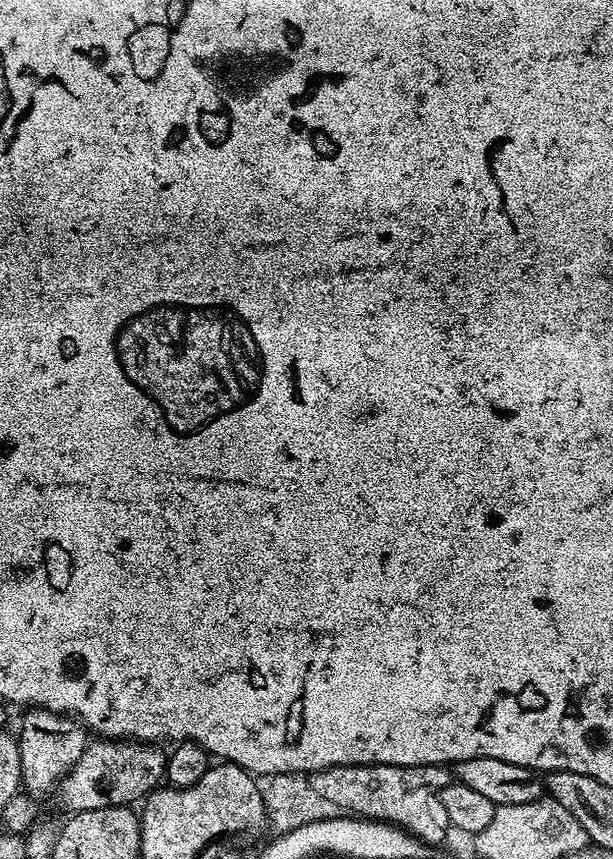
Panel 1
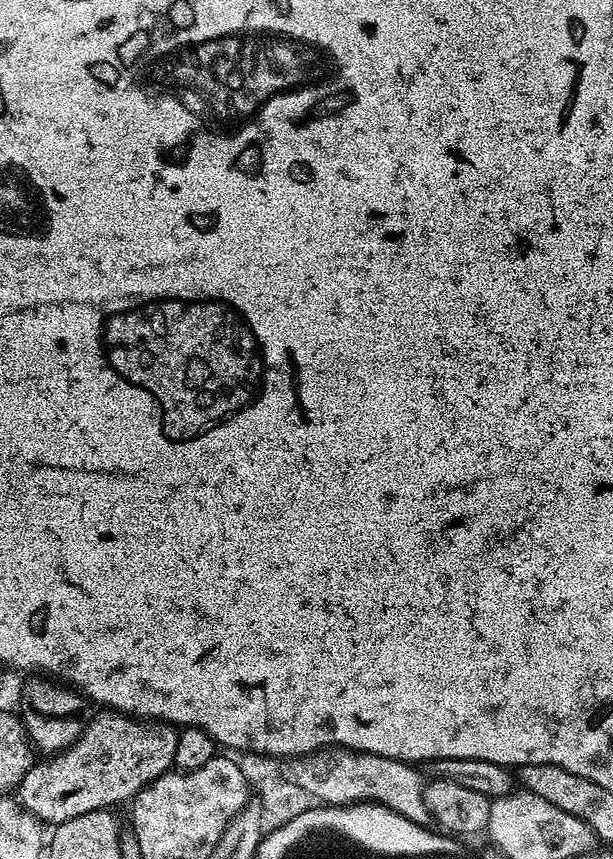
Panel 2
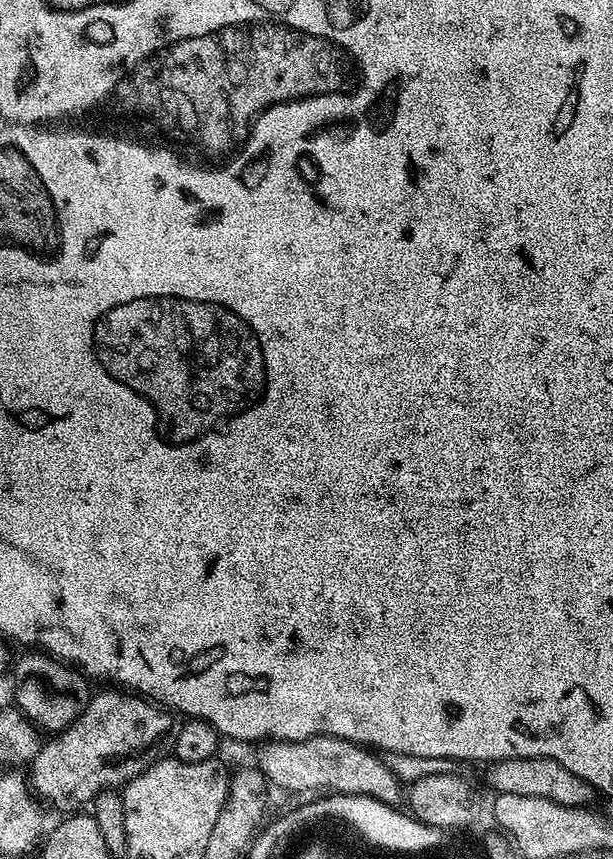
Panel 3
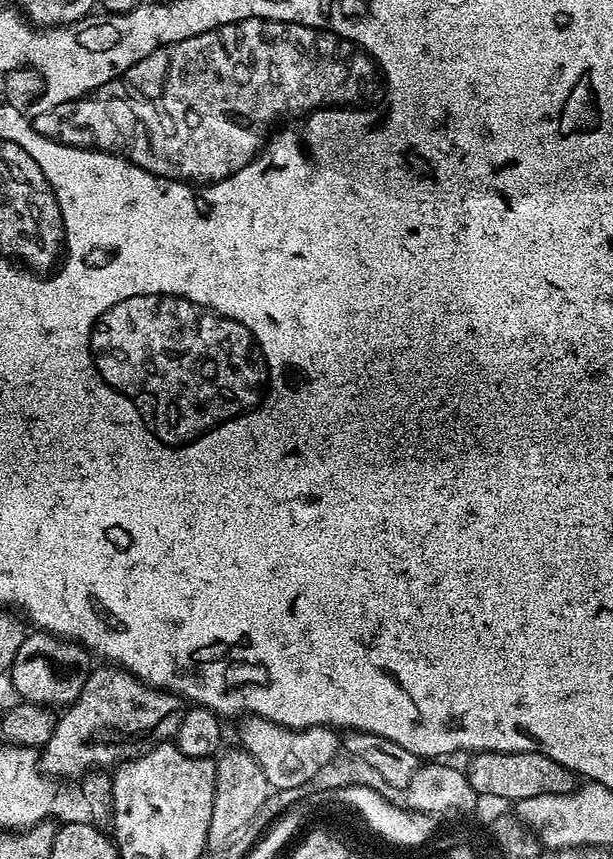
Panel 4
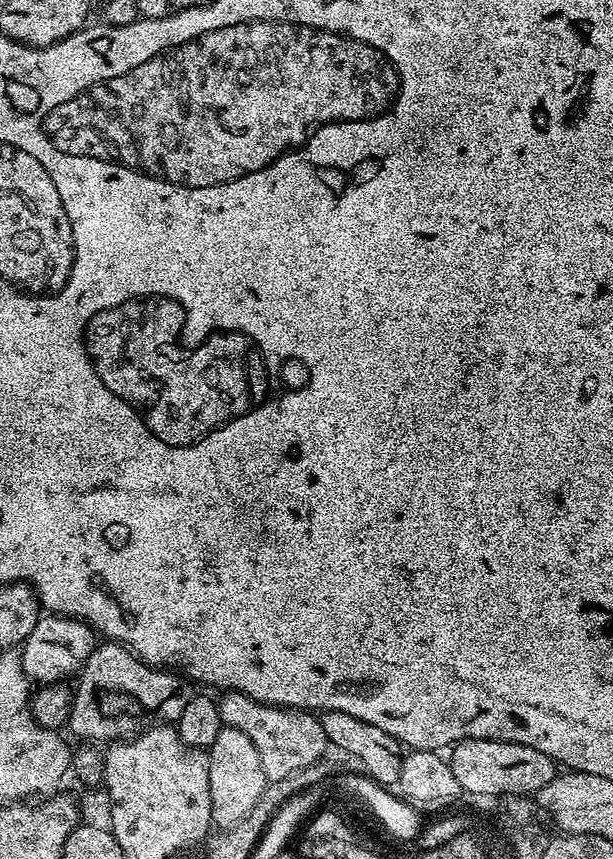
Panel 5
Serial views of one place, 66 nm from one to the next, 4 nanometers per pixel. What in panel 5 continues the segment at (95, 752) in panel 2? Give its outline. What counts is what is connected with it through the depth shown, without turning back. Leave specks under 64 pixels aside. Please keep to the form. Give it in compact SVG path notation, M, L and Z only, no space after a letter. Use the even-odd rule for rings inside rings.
M104 642L94 650L94 654L90 654L90 658L86 658L84 669L78 673L72 697L72 713L67 727L72 728L73 734L80 742L119 742L150 728L175 725L193 694L193 685L181 679L175 671L153 668L152 665L139 660L123 644Z

